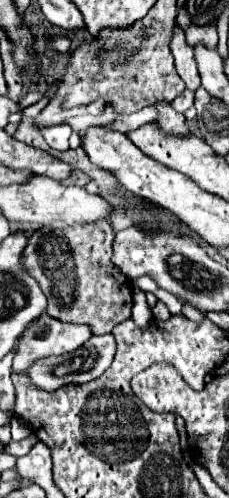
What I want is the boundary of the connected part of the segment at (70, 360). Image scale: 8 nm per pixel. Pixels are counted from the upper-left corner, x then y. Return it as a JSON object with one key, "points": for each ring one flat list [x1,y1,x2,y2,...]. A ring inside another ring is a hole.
{"points":[[104,334,104,336,92,336,88,340,88,344,80,346,76,352,72,354,64,354,64,356,52,356,52,358,38,358,34,364,30,364,28,378,32,380,32,384,36,384,38,388,46,390,46,392,54,392,66,384,84,384,90,382,94,378,98,378,100,374,104,374,114,358,116,352,116,342,112,338,112,334]]}

